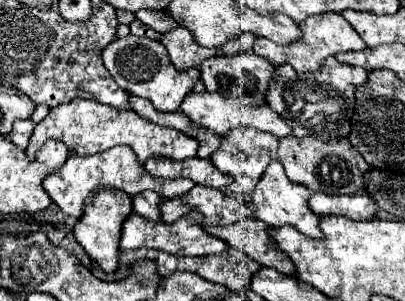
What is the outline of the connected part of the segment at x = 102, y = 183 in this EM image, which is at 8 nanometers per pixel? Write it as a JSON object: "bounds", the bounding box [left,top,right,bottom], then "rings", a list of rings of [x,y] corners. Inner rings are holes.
{"bounds":[44,145,194,219],"rings":[[[116,145],[108,151],[102,151],[98,155],[90,155],[90,157],[78,157],[72,155],[68,157],[68,161],[64,163],[62,169],[58,169],[56,173],[48,175],[44,179],[44,189],[50,195],[50,199],[70,217],[80,219],[80,215],[84,213],[84,203],[86,199],[96,193],[100,187],[112,187],[112,189],[120,189],[124,193],[128,193],[130,197],[152,189],[156,191],[162,199],[176,199],[184,193],[188,193],[194,187],[194,181],[188,179],[160,179],[160,177],[152,177],[144,171],[144,167],[136,161],[132,149],[128,149],[128,145]]]}

